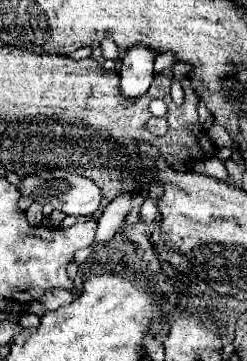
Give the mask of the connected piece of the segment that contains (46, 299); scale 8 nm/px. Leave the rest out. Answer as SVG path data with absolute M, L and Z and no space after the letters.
M63 288L49 290L49 292L41 298L41 302L43 302L43 306L45 306L47 310L57 310L57 308L61 308L61 306L65 306L65 304L71 304L71 300L73 300L73 292L71 292L71 290L63 290Z

